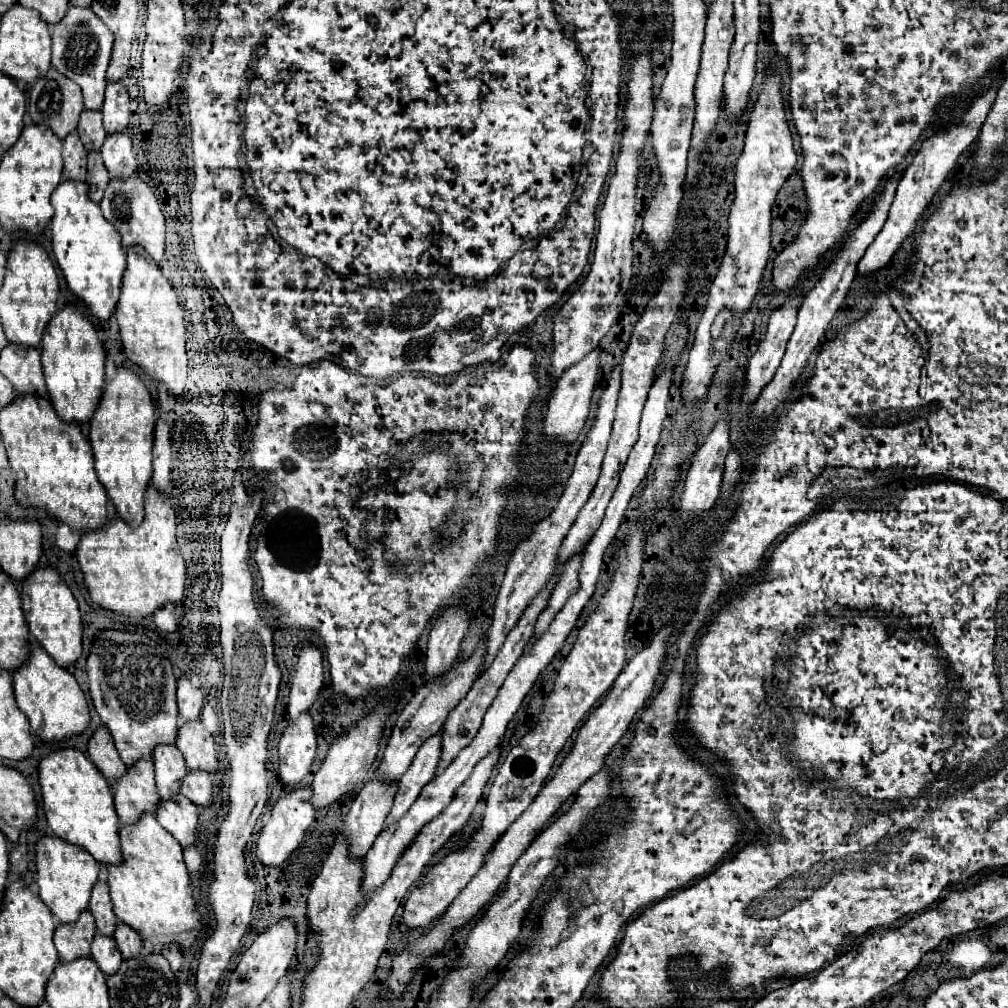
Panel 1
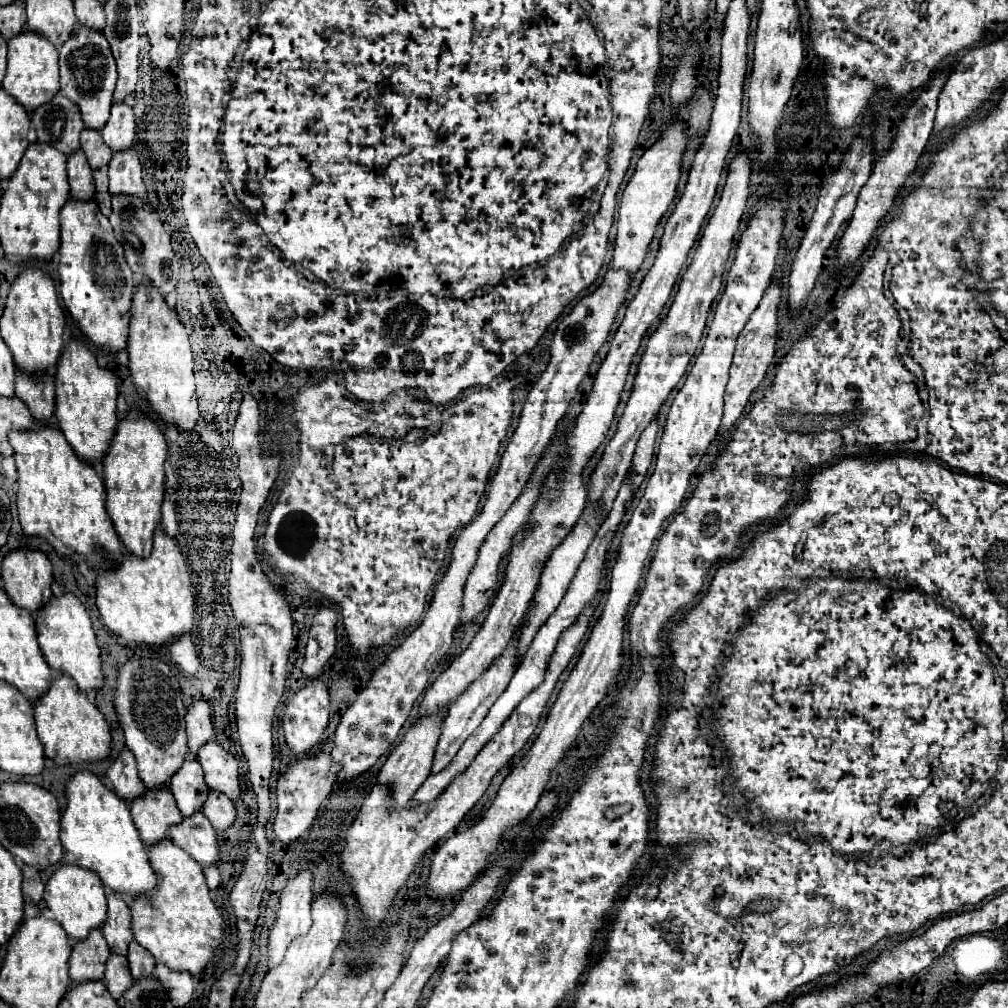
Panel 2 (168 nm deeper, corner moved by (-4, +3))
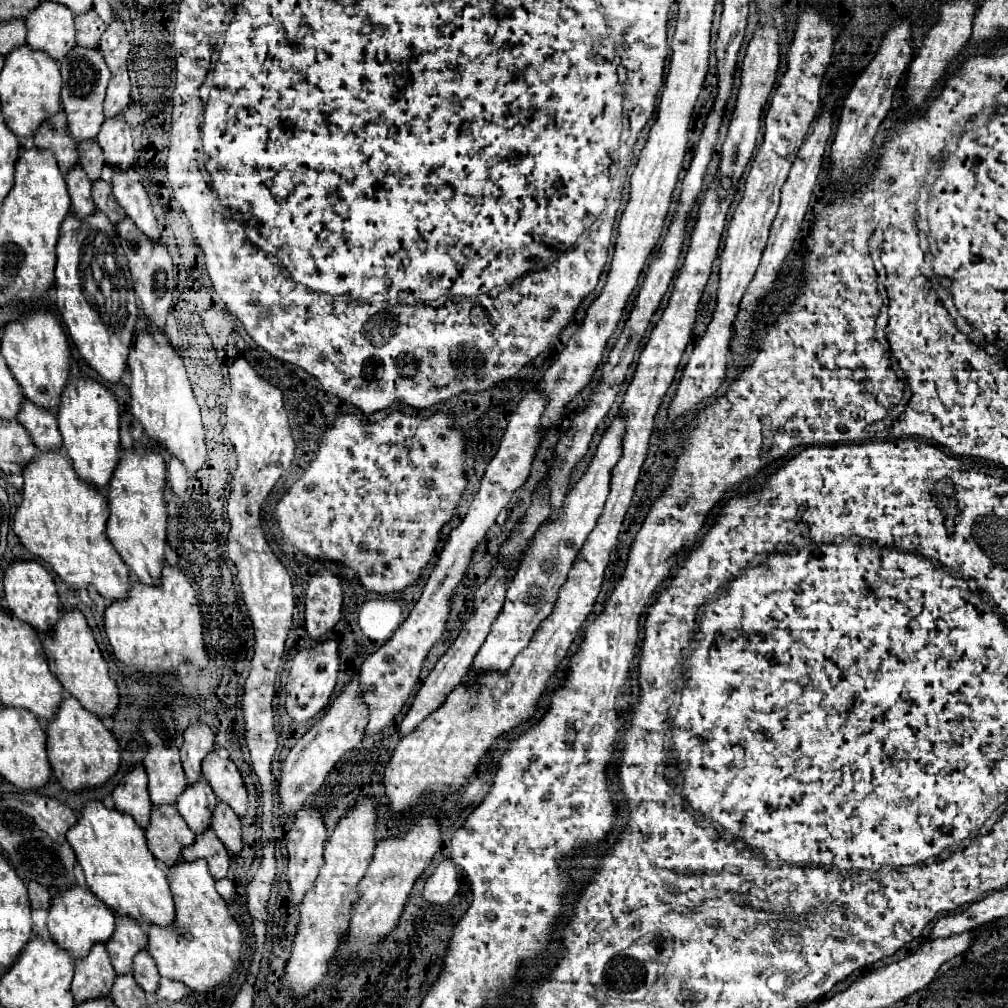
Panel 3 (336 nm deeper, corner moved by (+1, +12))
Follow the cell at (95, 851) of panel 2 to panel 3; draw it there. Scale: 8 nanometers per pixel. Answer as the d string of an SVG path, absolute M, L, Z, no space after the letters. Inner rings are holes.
M90 799L80 811L80 819L66 833L78 863L86 873L90 891L114 913L128 915L140 925L172 925L174 901L166 879L166 869L146 847L144 829L124 811L108 809L102 801Z

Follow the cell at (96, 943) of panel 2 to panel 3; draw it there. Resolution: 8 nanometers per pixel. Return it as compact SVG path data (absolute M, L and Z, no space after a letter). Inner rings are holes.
M92 945L90 953L84 959L76 959L74 979L72 979L72 995L74 1001L86 1001L88 997L110 995L110 987L116 973L112 969L108 951L104 945Z

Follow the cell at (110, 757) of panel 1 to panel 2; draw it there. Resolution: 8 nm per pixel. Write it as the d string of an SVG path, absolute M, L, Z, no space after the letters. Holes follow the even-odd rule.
M123 750L121 756L113 762L113 766L107 772L111 784L113 784L113 792L117 796L121 796L127 804L135 798L141 798L147 792L145 782L141 782L139 772L137 772L137 764L135 758L129 750Z

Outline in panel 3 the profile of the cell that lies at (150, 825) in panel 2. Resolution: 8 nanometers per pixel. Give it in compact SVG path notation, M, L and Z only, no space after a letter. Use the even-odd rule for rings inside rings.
M152 805L150 823L144 833L152 855L168 867L180 859L182 847L190 845L196 835L192 829L188 829L174 805Z

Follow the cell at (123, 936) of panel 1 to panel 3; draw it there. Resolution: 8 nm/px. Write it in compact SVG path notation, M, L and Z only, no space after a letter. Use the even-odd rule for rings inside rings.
M140 951L140 953L134 955L132 975L134 975L136 983L138 983L146 993L152 993L152 991L158 987L160 975L158 975L156 963L154 963L152 957L150 957L148 953L144 953L144 951Z

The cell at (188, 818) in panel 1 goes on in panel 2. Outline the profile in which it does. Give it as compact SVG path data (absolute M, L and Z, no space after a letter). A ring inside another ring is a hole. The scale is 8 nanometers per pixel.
M201 812L193 814L191 818L185 818L177 826L171 826L169 838L181 850L193 856L203 868L219 864L217 832Z

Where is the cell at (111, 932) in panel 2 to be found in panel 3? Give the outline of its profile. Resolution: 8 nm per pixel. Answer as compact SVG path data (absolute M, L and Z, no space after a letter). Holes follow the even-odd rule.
M116 915L116 931L106 945L114 971L118 975L132 971L132 957L136 951L146 949L146 931L130 917Z

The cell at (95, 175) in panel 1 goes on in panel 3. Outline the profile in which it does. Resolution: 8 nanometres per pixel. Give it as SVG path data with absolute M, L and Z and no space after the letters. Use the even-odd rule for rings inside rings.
M96 179L92 183L92 197L94 197L96 209L106 213L112 223L116 223L116 221L120 221L120 217L124 217L124 209L120 209L118 201L112 197L112 187L106 181Z

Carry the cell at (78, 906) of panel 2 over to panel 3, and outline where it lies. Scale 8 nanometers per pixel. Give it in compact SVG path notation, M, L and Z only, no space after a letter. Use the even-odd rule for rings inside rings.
M72 885L66 891L52 897L52 905L48 911L48 933L60 947L72 951L76 959L88 955L94 943L106 943L114 933L114 923L114 913L108 911L108 907L86 887Z

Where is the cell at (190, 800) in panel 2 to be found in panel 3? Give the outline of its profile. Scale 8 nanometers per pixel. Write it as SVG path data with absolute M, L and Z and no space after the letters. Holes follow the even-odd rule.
M198 777L198 779L200 781L186 785L186 789L178 795L178 801L176 801L178 813L184 817L184 821L194 833L200 833L206 827L210 827L208 817L212 815L212 809L216 807L216 801L218 801L208 781L204 777Z

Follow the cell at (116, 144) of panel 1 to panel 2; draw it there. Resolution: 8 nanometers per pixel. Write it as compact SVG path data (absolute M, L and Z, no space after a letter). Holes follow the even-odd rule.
M133 150L113 154L113 160L109 164L109 192L115 196L135 196L147 202L145 184L141 178L141 164L135 158Z

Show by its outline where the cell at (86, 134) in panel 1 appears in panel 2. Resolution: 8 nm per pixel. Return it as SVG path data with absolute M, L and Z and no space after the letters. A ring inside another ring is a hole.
M87 128L81 132L81 150L87 156L91 170L99 170L99 168L107 166L113 156L113 152L105 146L105 142L101 138L101 132L87 130Z

